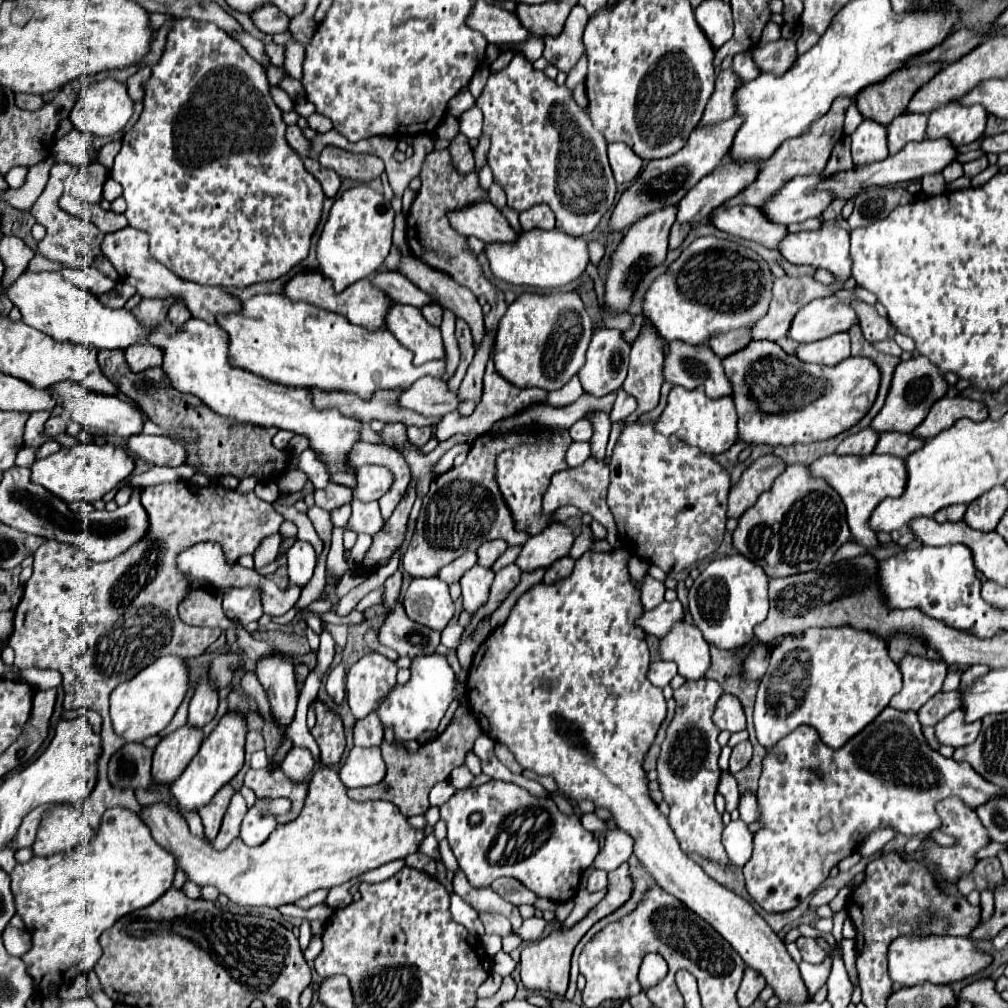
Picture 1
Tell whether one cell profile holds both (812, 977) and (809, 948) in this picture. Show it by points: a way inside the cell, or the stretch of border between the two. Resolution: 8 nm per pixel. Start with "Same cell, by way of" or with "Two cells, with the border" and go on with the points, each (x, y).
Two cells, with the border (802, 962), (821, 964), (827, 958), (827, 954)

